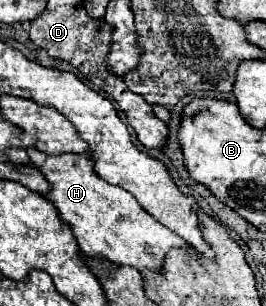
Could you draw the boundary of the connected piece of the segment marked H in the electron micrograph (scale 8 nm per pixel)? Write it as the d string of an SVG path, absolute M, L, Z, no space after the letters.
M30 148L28 156L30 162L40 168L46 180L50 182L52 188L46 198L54 202L62 220L72 226L78 246L86 256L108 260L116 266L128 264L134 268L150 268L162 272L164 258L172 248L194 250L190 244L184 242L184 238L162 226L142 206L138 206L132 194L98 178L98 174L94 174L94 162L88 154L52 156Z

